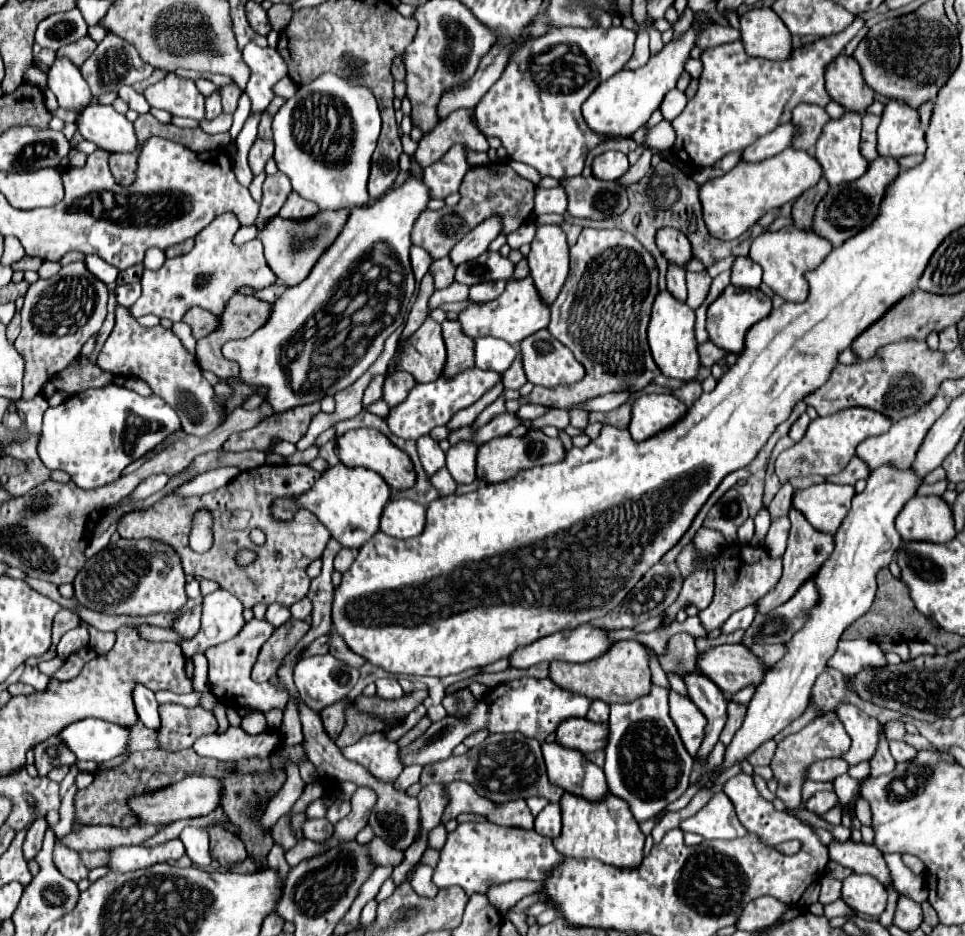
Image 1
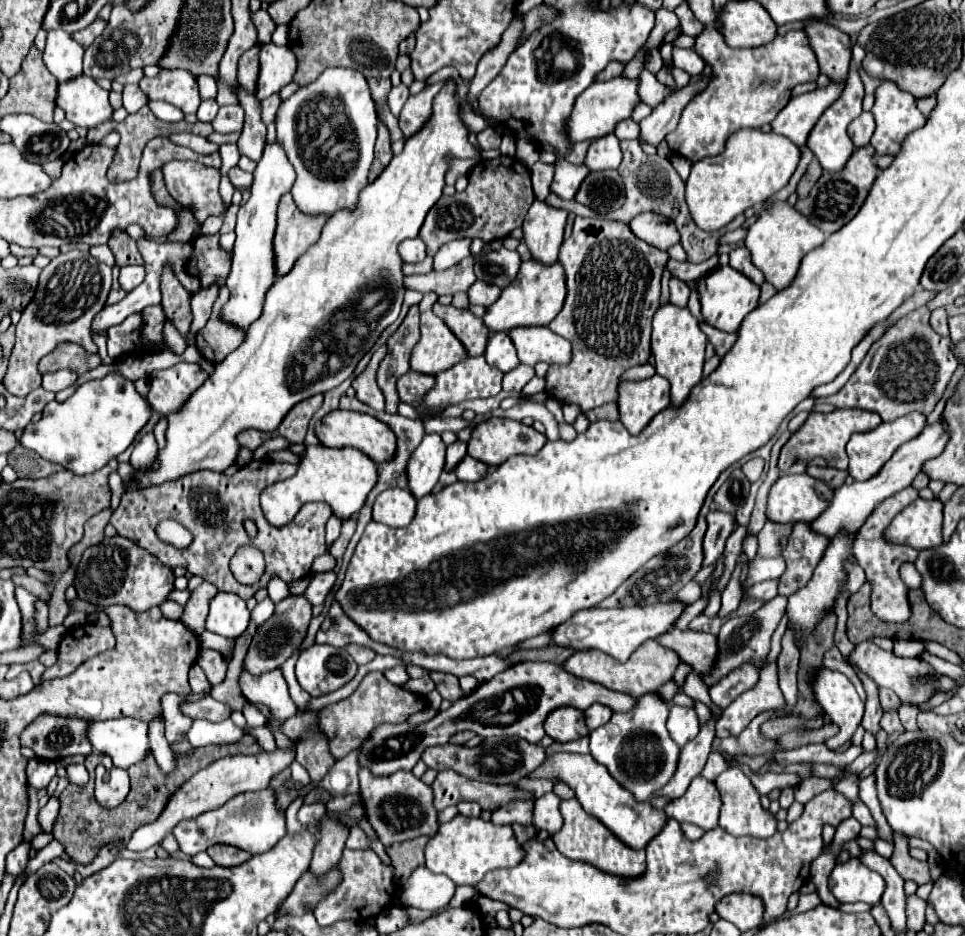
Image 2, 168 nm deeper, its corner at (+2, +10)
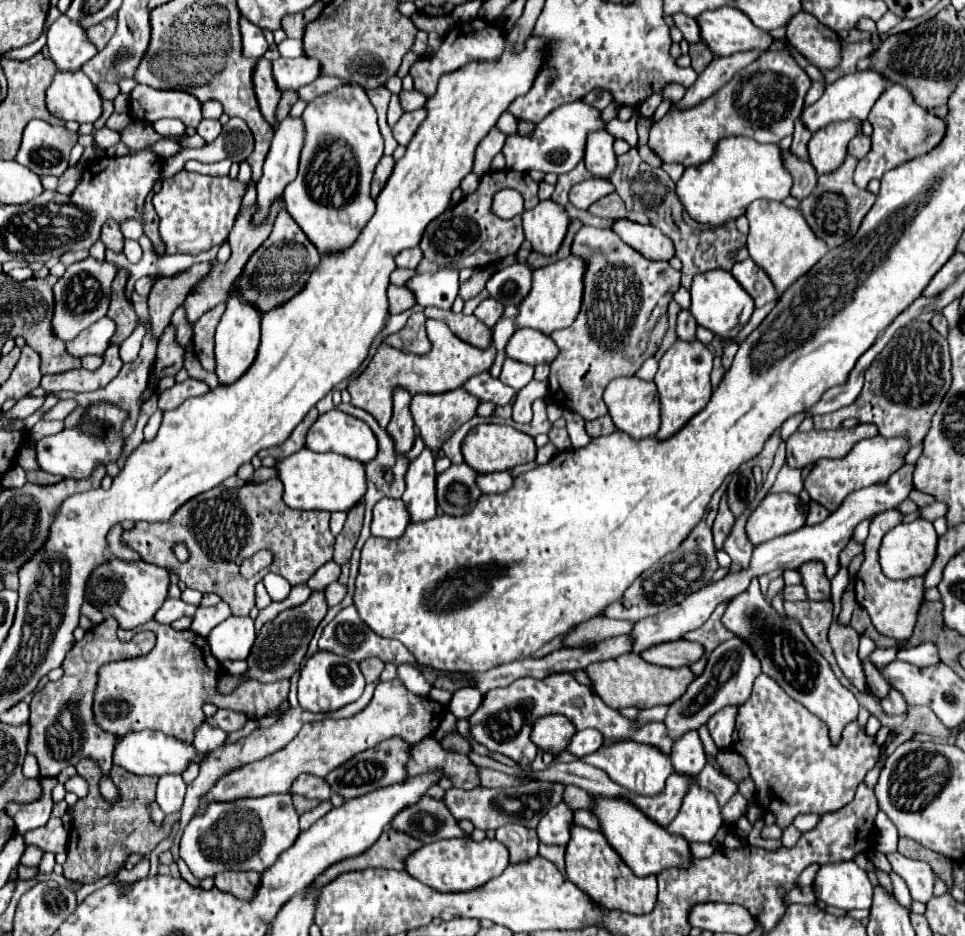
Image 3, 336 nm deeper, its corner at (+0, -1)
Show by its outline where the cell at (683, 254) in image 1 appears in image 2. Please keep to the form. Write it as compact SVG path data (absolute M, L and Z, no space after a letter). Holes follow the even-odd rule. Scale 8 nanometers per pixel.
M643 212L635 220L631 220L629 226L641 240L661 250L667 250L679 242L679 232L675 224L661 214Z

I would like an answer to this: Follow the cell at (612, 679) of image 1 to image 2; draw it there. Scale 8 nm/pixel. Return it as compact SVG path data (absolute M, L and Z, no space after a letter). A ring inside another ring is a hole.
M647 640L645 644L641 644L641 648L637 648L637 652L633 652L633 656L629 656L627 662L617 662L611 656L597 652L597 650L581 650L581 652L575 652L571 658L567 658L563 668L577 678L593 680L593 682L603 684L609 690L625 692L633 698L639 698L647 692L655 692L669 678L673 678L673 672L679 666L679 662L681 660L673 650L657 644L655 640Z

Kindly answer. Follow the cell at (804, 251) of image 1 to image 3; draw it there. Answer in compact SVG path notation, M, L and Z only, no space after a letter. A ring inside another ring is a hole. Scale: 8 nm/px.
M759 199L751 203L751 207L747 207L745 217L749 219L749 235L747 235L749 255L759 267L765 269L779 295L801 275L805 275L829 251L829 247L815 237L811 227L807 227L807 221L803 219L803 213L799 209L785 207L783 203L777 201Z

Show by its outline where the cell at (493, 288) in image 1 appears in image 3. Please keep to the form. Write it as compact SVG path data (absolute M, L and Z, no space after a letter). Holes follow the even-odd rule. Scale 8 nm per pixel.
M493 297L491 299L485 299L483 303L479 303L479 307L475 309L475 315L487 325L493 329L493 325L497 323L497 319L503 315L503 305L497 303Z

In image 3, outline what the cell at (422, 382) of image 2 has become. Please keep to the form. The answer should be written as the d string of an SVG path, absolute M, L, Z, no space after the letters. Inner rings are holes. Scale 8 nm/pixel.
M457 389L457 391L449 391L445 395L415 395L411 401L411 413L415 419L415 427L419 437L425 443L425 449L433 451L433 455L437 455L437 451L441 449L441 445L469 419L473 419L477 415L477 407L479 407L479 399L475 399L475 395L467 395L467 391Z

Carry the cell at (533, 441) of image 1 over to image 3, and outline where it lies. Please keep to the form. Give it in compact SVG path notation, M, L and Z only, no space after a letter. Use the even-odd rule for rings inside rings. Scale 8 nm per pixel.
M483 423L483 425L473 427L467 433L467 437L463 439L463 445L461 445L461 453L463 453L465 463L471 469L475 469L477 473L493 473L493 471L505 471L505 469L511 469L515 465L535 461L537 447L535 447L533 437L529 437L529 435L509 427L509 425Z

